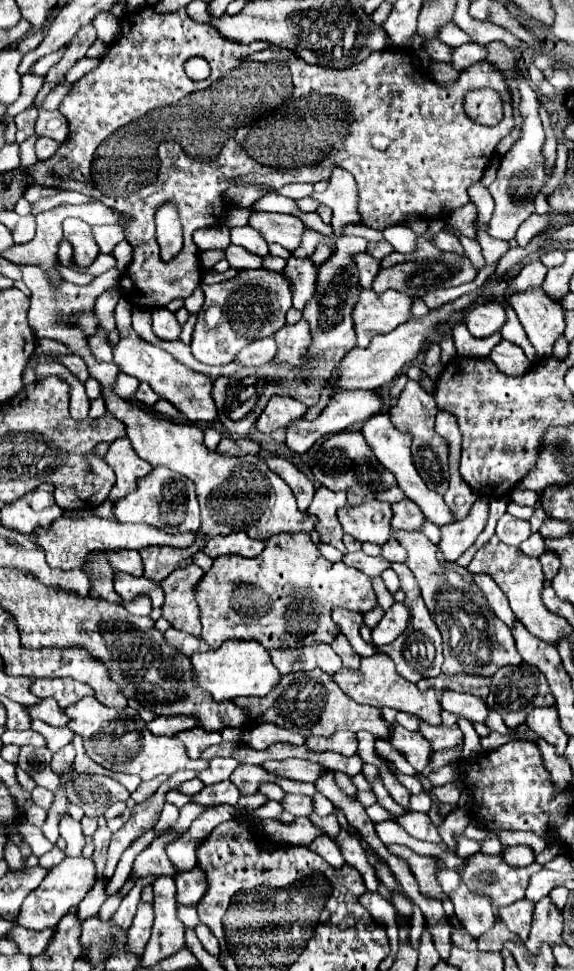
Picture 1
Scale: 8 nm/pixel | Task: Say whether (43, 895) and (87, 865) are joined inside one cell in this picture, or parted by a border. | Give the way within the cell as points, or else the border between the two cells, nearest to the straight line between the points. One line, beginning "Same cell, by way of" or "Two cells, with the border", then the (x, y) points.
Same cell, by way of (72, 893)

